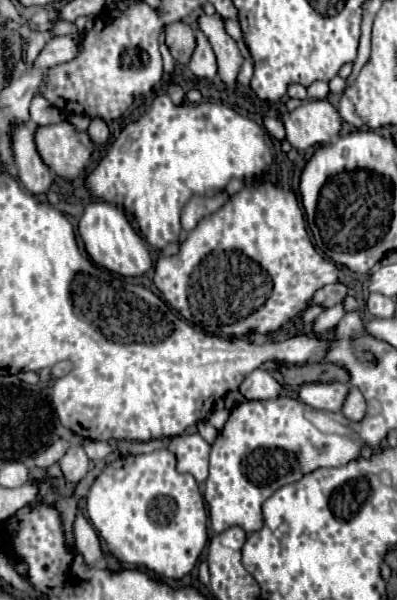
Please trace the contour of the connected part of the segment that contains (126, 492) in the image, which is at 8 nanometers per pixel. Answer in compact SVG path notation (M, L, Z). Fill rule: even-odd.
M159 449L145 455L125 455L109 463L97 475L89 489L87 511L93 527L107 543L107 551L119 561L155 571L171 579L181 579L195 567L207 543L207 513L197 481L189 473L179 473L175 465L177 459L167 449Z

